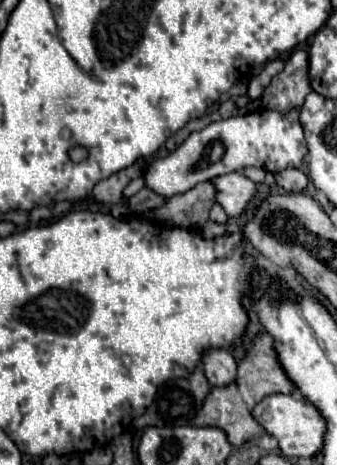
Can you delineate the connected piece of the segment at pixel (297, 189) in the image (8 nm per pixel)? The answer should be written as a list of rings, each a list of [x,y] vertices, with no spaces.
[[[301,169],[279,171],[279,173],[275,173],[275,181],[289,193],[301,193],[307,187],[307,175]]]

